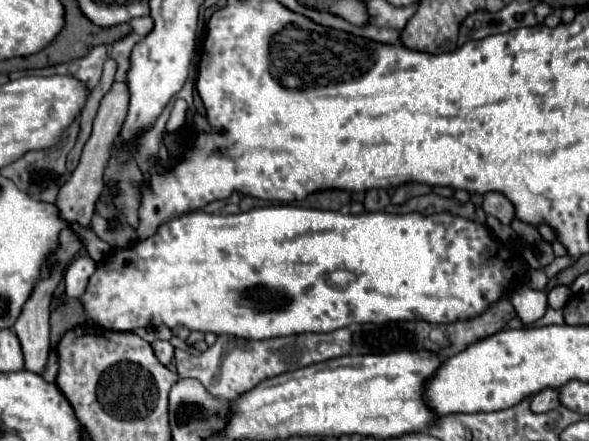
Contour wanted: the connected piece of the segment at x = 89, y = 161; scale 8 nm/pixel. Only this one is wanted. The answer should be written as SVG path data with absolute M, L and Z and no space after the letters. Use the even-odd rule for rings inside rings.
M113 82L111 90L101 98L99 102L99 110L97 116L93 120L93 132L89 136L89 140L83 146L83 154L79 160L79 166L75 168L71 180L67 184L61 186L59 196L57 196L57 206L61 210L61 216L69 222L79 222L83 226L87 226L91 222L91 216L95 212L95 202L103 192L103 172L107 168L107 162L111 158L113 146L117 142L117 136L121 132L121 126L125 122L129 110L129 84L127 82Z

